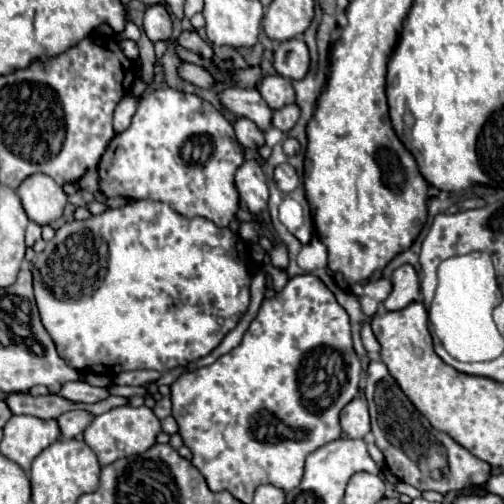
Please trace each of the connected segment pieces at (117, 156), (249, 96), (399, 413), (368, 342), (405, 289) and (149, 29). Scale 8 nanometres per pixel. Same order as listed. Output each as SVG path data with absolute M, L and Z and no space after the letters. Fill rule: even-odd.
M160 88L140 98L132 124L110 140L98 162L98 186L106 198L152 198L168 202L186 218L200 216L228 226L238 210L234 174L242 164L244 148L218 108L196 94Z
M226 88L218 92L220 104L234 114L234 118L248 118L252 120L262 132L266 132L272 126L272 110L260 96L256 88Z
M374 360L366 370L366 400L370 406L372 418L372 434L376 438L376 446L382 450L388 470L402 482L408 480L418 490L434 490L440 494L448 494L454 486L474 486L482 490L492 476L492 466L476 456L472 456L466 448L454 442L448 434L432 428L432 424L412 406L412 402L398 388L396 380L388 374L388 368Z
M364 322L364 324L362 324L360 336L362 336L362 344L364 344L364 348L368 350L368 354L376 356L376 354L380 352L380 344L376 342L376 338L374 338L374 334L372 334L372 328L370 328L370 324L368 324L368 322Z
M404 264L392 274L392 292L384 300L386 310L402 310L410 302L420 300L420 280L410 264Z
M152 4L144 12L144 30L152 42L172 38L172 20L164 4Z

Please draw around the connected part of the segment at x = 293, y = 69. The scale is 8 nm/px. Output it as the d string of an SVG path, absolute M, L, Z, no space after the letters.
M290 38L280 42L274 48L274 68L280 76L290 78L290 80L300 80L308 72L310 56L304 40L300 38Z

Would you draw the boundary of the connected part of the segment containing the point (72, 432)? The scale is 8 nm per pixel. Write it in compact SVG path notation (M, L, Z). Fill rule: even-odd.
M70 410L68 414L62 414L60 418L56 418L60 434L64 438L76 438L80 432L84 432L84 428L92 422L92 414L86 410Z

